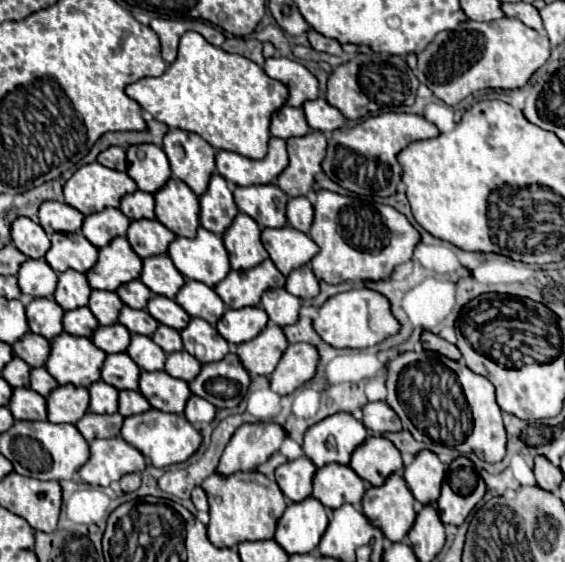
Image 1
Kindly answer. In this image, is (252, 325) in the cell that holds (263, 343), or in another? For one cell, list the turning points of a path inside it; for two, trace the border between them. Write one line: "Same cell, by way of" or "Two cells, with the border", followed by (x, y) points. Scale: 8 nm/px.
Two cells, with the border (241, 345), (254, 340), (258, 334), (262, 333), (262, 330), (266, 329), (266, 326), (269, 326), (270, 322)

